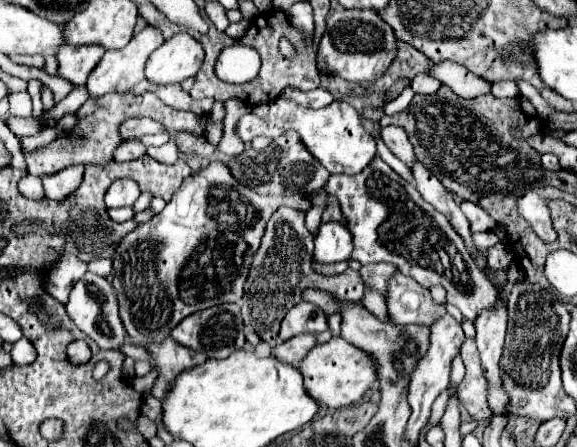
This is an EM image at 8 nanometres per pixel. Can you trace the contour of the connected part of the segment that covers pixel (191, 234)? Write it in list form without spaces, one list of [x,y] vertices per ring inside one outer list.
[[[213,162],[203,172],[189,176],[189,180],[181,184],[171,202],[161,210],[161,214],[131,230],[117,244],[117,250],[113,254],[113,288],[119,300],[123,326],[133,344],[147,346],[149,342],[161,342],[185,316],[225,302],[239,302],[243,296],[241,284],[245,284],[247,280],[253,256],[261,246],[265,226],[273,212],[281,206],[309,212],[311,200],[305,196],[259,196],[233,180],[223,162]]]

